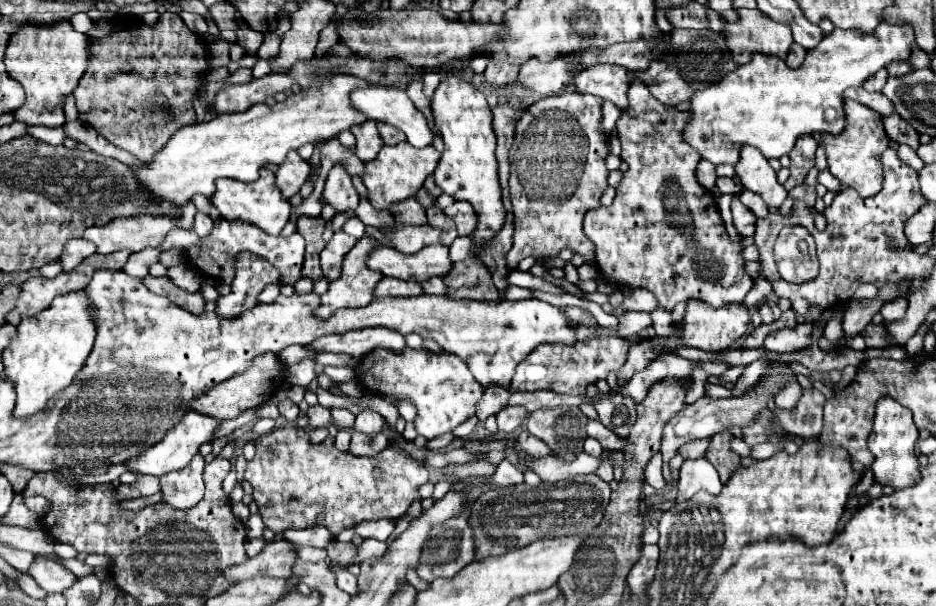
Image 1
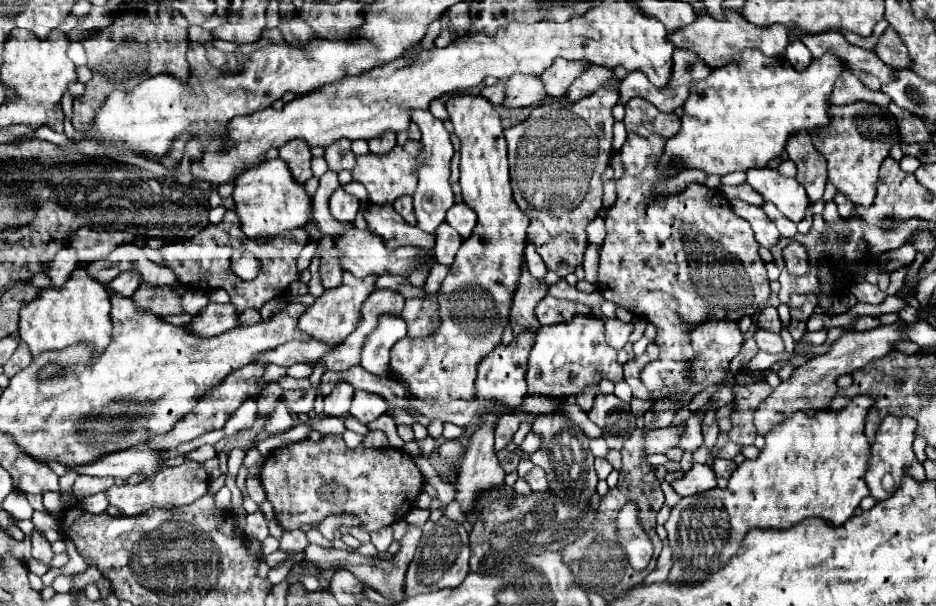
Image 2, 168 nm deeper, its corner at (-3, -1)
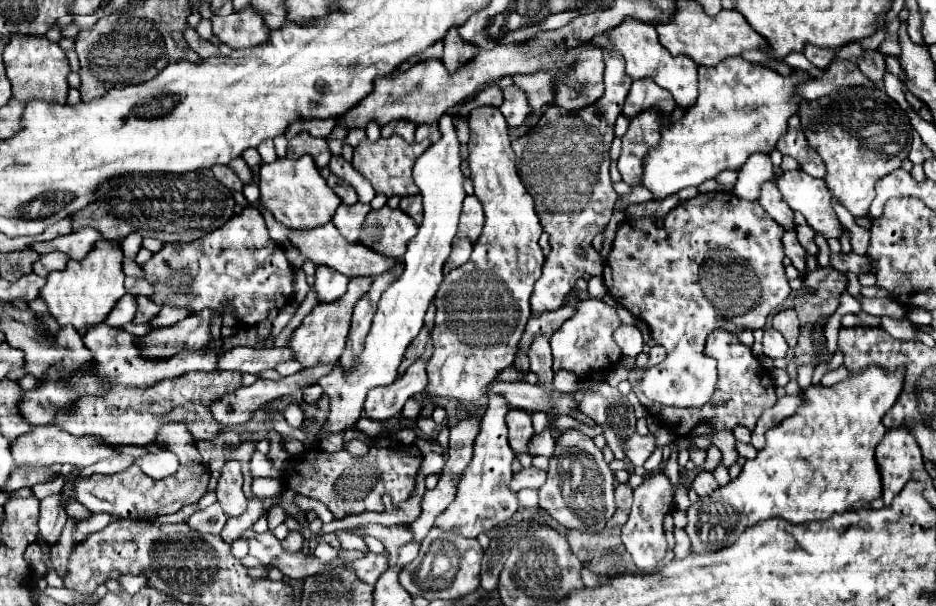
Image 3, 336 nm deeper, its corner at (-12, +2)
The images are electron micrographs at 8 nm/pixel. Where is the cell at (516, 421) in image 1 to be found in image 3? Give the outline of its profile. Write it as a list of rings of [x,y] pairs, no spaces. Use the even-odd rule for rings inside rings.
[[[509,409],[507,413],[507,427],[509,427],[509,445],[515,453],[527,453],[529,441],[535,435],[529,413],[521,409]]]

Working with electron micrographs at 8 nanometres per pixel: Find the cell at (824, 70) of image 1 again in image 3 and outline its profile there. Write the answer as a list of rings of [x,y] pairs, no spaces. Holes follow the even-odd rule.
[[[727,57],[715,67],[699,67],[697,89],[699,97],[693,107],[685,111],[679,121],[673,121],[661,129],[661,141],[643,157],[643,175],[641,185],[653,193],[653,199],[665,199],[667,195],[679,193],[689,185],[701,185],[707,179],[713,179],[717,173],[725,169],[741,169],[749,155],[763,151],[771,153],[779,141],[779,137],[787,129],[787,119],[797,113],[797,105],[801,99],[793,93],[797,81],[809,77],[805,71],[795,71],[789,77],[773,73],[773,69],[743,61],[741,57]]]

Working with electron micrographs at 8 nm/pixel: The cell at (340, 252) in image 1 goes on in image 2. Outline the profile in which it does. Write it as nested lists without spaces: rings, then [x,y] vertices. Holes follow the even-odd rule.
[[[330,258],[320,264],[320,276],[324,288],[338,288],[342,284],[342,266],[340,258]]]

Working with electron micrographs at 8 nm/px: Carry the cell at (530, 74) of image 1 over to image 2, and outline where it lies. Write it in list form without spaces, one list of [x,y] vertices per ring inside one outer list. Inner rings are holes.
[[[516,74],[506,82],[506,100],[504,106],[536,106],[550,100],[544,92],[540,76]]]

